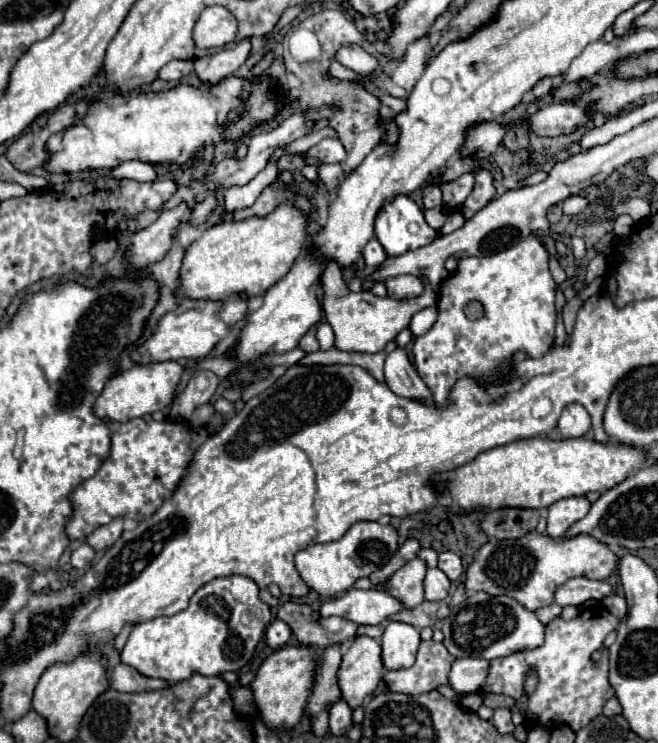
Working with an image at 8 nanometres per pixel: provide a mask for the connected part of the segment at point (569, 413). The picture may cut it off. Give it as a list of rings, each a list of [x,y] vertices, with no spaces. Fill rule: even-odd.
[[[571,403],[565,407],[557,429],[561,431],[563,437],[583,437],[591,429],[591,417],[583,405]]]

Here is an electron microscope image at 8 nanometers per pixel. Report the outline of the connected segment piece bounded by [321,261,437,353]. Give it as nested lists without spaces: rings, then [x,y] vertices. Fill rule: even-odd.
[[[333,261],[327,263],[327,269],[323,273],[321,289],[325,291],[323,299],[323,311],[333,327],[335,333],[335,347],[341,351],[361,351],[361,353],[377,353],[383,351],[383,347],[397,337],[401,329],[405,329],[411,321],[411,317],[437,303],[437,295],[431,287],[427,287],[419,297],[407,297],[407,299],[395,299],[395,297],[377,297],[373,293],[351,293],[347,285],[343,283],[343,273],[339,265]]]

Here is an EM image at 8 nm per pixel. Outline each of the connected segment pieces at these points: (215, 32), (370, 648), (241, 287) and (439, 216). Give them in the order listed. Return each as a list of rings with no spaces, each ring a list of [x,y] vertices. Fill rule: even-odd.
[[[207,7],[193,31],[193,39],[201,49],[209,47],[223,47],[231,41],[235,41],[237,33],[237,21],[231,17],[231,13],[223,7]]]
[[[357,635],[343,655],[339,669],[339,687],[343,699],[353,707],[361,707],[365,697],[371,695],[381,679],[383,661],[381,661],[381,645],[379,641]]]
[[[281,201],[265,217],[253,215],[243,221],[225,221],[209,227],[185,253],[179,279],[183,281],[183,297],[221,301],[231,293],[247,293],[249,297],[263,295],[289,273],[295,259],[303,253],[307,223],[309,217],[293,201]]]
[[[435,207],[432,209],[424,209],[424,217],[430,227],[439,231],[449,215],[447,215],[447,211],[443,207]]]

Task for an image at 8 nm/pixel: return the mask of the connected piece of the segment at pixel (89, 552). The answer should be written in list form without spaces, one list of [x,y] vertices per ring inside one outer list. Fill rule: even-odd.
[[[83,543],[81,547],[77,547],[77,549],[73,551],[73,555],[71,555],[71,565],[73,565],[75,569],[85,569],[85,567],[91,565],[93,557],[95,557],[95,551],[93,551],[87,543]]]

